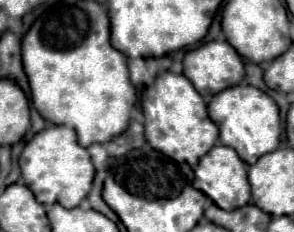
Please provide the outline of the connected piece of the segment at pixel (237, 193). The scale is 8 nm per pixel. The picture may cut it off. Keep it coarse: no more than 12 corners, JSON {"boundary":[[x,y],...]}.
{"boundary":[[216,145],[192,183],[220,209],[250,201],[248,165]]}

